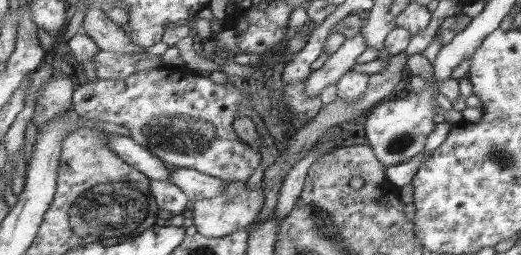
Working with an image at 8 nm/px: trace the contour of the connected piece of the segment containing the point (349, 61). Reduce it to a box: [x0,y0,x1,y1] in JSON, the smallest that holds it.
[304,33,368,97]

